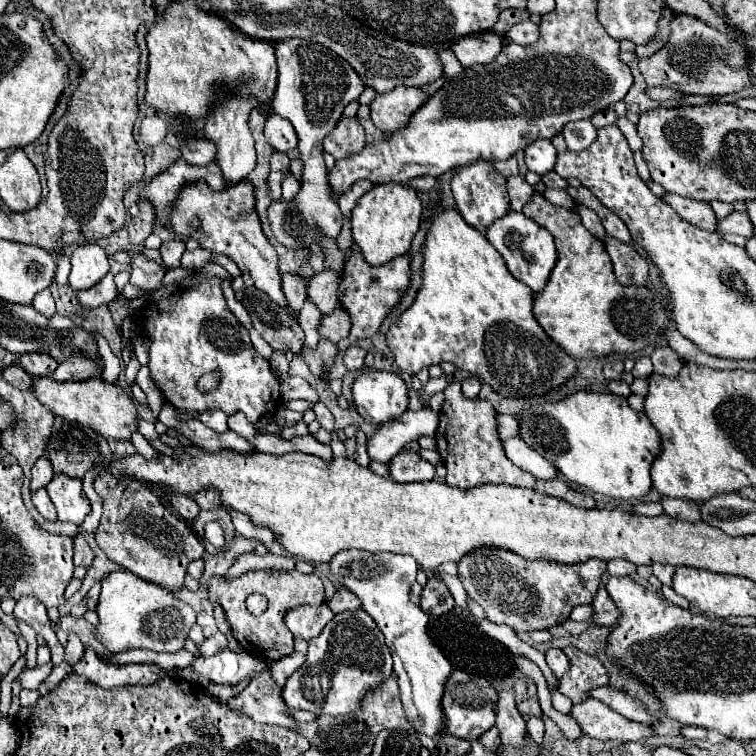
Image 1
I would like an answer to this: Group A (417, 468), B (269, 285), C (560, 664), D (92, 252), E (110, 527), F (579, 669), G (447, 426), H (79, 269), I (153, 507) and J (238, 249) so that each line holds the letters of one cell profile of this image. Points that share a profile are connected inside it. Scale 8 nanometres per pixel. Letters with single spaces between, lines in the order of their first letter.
A
B J
C
D H
E I
F
G

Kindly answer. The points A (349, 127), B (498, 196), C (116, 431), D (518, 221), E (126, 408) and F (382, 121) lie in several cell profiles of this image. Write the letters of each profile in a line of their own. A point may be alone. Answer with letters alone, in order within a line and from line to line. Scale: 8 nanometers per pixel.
A
B
C E
D
F

